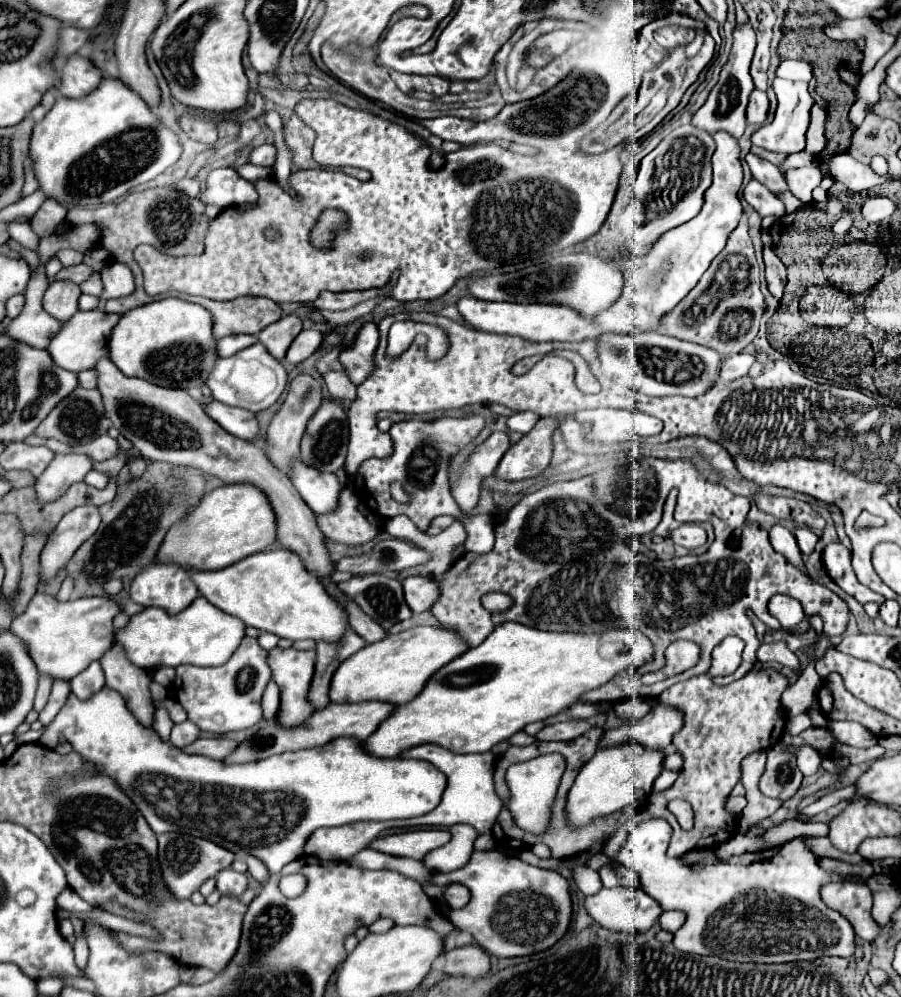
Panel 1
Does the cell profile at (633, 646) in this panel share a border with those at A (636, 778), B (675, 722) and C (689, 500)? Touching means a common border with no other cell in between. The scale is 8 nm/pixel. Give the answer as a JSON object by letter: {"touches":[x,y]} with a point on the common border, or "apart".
{"A":"apart","B":"apart","C":{"touches":[582,631]}}

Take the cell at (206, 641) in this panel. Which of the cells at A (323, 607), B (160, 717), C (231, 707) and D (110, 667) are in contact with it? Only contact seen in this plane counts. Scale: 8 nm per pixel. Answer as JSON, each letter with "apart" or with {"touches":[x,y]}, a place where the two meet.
{"A":{"touches":[222,610]},"B":"apart","C":{"touches":[214,665]},"D":{"touches":[129,657]}}

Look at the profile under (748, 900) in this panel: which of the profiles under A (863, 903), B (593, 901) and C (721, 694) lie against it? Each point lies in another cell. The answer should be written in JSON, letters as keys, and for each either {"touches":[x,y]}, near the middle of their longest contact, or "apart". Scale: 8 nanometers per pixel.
{"A":{"touches":[832,908]},"B":{"touches":[654,899]},"C":{"touches":[670,833]}}

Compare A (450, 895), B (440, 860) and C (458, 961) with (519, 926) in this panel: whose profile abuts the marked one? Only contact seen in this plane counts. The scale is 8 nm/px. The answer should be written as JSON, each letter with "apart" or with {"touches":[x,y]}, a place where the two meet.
{"A":{"touches":[468,892]},"B":{"touches":[456,869]},"C":{"touches":[484,949]}}

